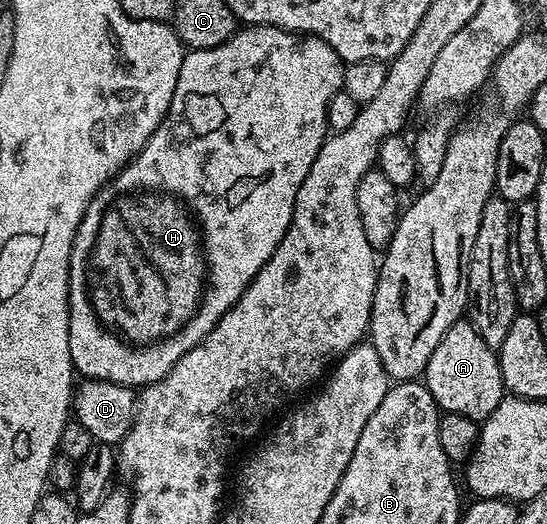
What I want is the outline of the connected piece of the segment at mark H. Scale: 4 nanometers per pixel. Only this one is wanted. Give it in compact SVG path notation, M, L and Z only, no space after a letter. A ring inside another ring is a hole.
M242 26L220 46L195 48L183 55L180 78L166 116L156 126L152 138L134 153L134 159L94 195L72 242L70 353L79 377L87 380L110 377L110 372L102 372L102 368L106 368L106 352L114 356L118 344L106 344L106 340L114 340L114 332L102 332L102 328L118 328L122 320L130 320L138 328L146 324L142 308L130 308L130 312L114 308L114 304L130 304L126 292L134 296L134 304L146 304L138 296L150 296L150 316L158 316L158 368L150 376L163 380L170 367L216 327L284 238L294 217L296 194L328 135L330 99L341 91L336 50L320 38L285 32L276 26ZM154 296L162 296L158 312L154 312ZM166 296L170 296L170 328L166 328L170 336L162 336ZM86 332L90 332L90 340L82 340ZM162 340L170 340L166 360L162 360L162 348L166 348ZM86 356L94 356L98 372L90 372Z

